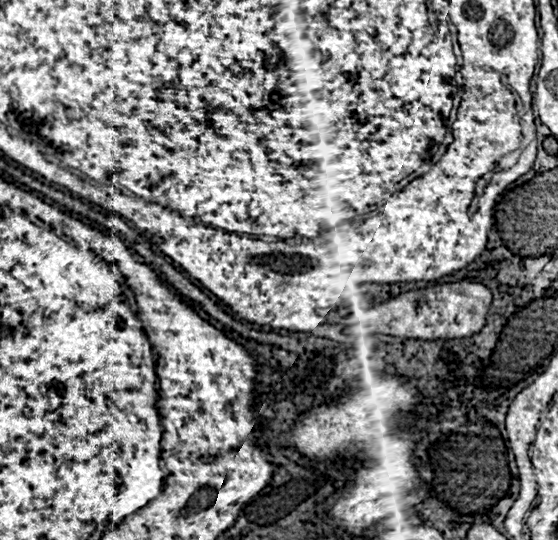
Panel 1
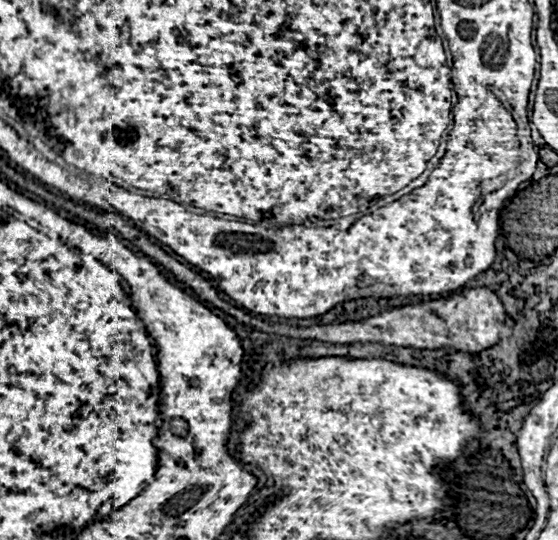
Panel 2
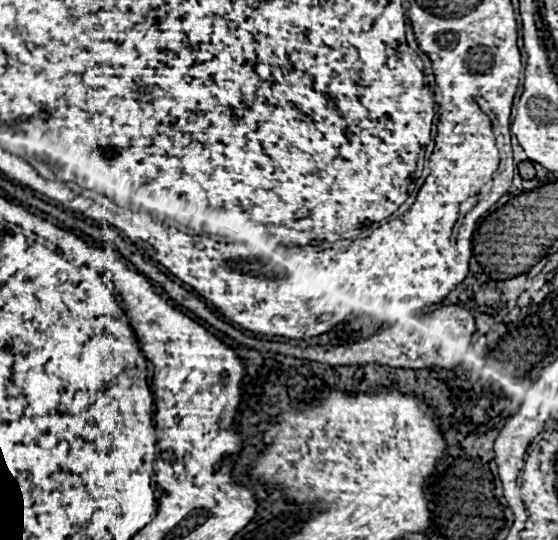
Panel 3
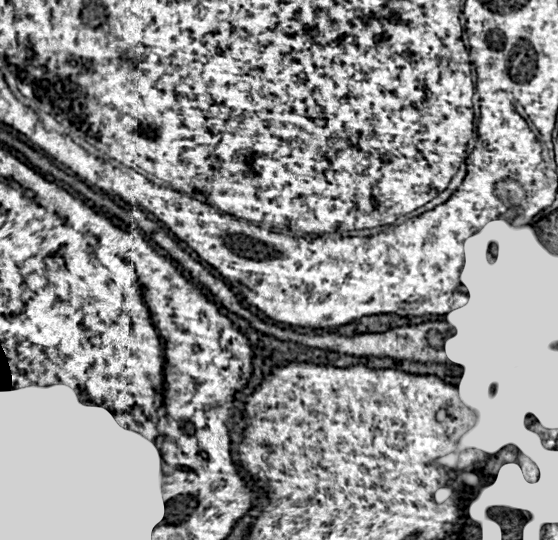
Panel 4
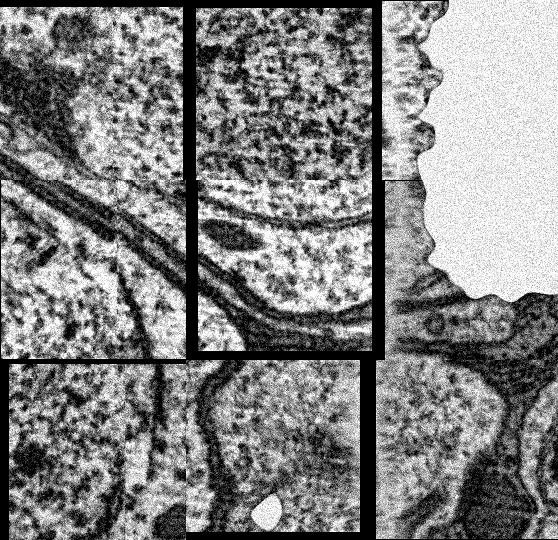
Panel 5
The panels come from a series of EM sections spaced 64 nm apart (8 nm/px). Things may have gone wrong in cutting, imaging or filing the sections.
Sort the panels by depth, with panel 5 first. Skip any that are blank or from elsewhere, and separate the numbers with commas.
5, 4, 2, 3, 1

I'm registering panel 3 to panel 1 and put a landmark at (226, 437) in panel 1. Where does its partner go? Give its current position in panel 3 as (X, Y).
(220, 447)

